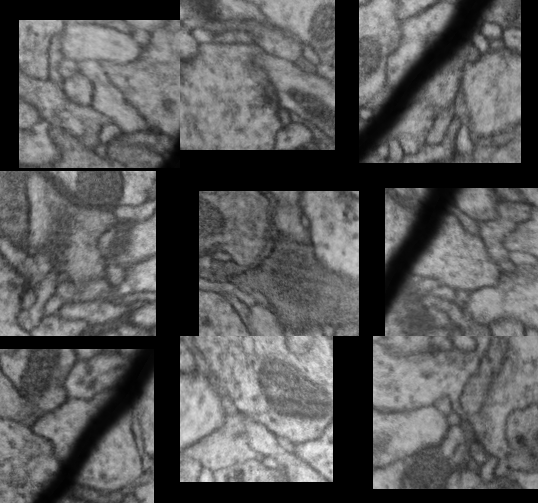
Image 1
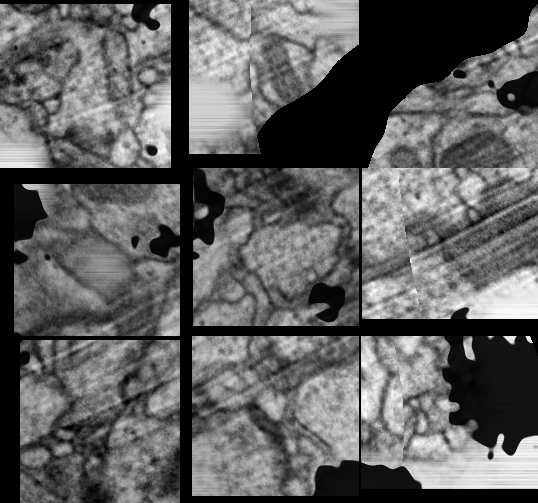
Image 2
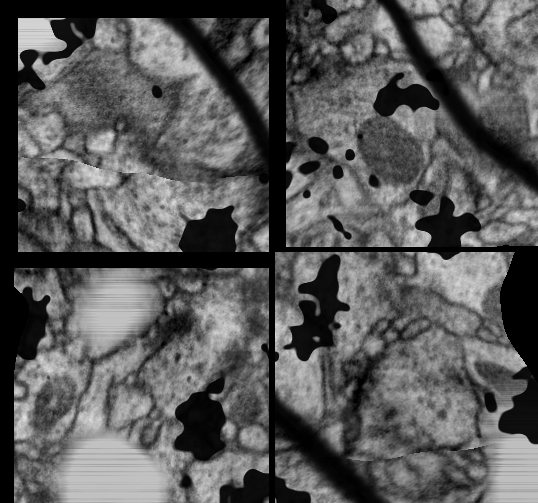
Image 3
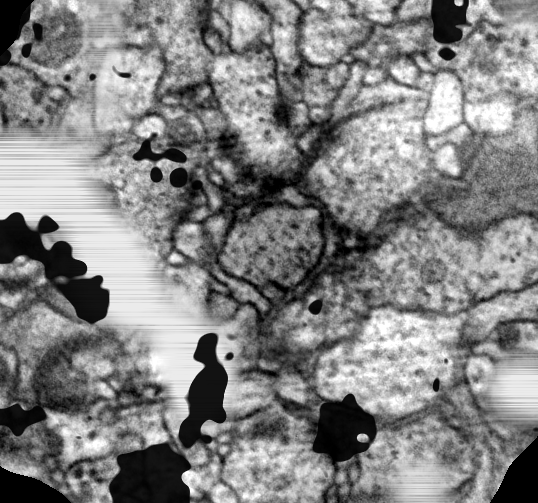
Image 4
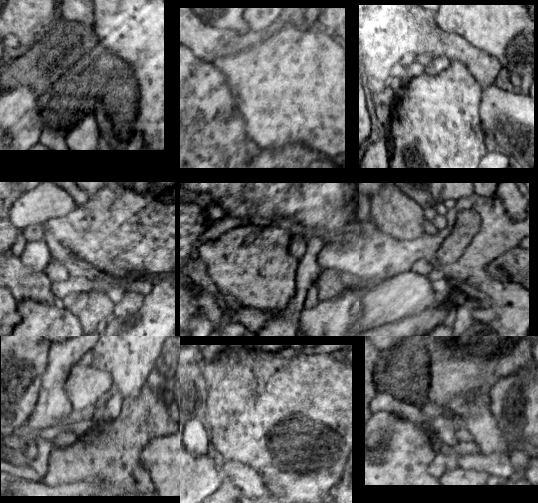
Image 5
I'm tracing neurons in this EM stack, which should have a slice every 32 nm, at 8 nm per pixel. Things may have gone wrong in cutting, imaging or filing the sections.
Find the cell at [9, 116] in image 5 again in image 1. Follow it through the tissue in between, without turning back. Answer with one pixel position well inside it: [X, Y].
[270, 331]

